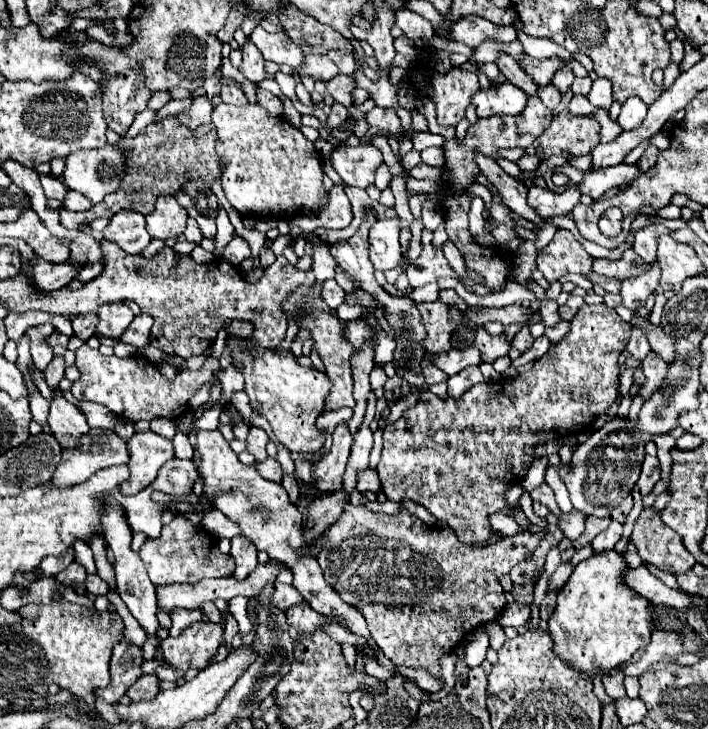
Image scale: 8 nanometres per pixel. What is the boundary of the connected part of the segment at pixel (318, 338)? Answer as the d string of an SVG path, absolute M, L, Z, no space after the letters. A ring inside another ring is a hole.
M315 281L313 285L301 285L297 287L285 301L283 301L283 313L287 317L287 321L293 321L299 329L307 329L311 339L313 339L313 347L319 353L323 365L325 365L325 375L331 379L333 387L327 395L327 403L325 403L325 411L335 411L341 407L355 407L355 399L353 399L353 379L351 379L351 353L353 353L353 345L349 343L347 335L345 335L345 321L341 321L337 317L337 311L331 309L323 299L321 299L321 291L323 291L323 283Z

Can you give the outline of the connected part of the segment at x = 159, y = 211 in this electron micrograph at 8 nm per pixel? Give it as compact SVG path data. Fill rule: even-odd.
M161 195L157 199L155 209L147 215L147 231L155 239L171 239L179 237L185 231L187 211L177 203L173 195Z

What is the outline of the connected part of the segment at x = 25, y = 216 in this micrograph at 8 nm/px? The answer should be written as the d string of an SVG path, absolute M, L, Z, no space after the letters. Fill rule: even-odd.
M31 208L25 209L21 213L21 217L17 219L17 223L19 223L19 238L23 239L37 253L39 259L45 259L49 263L67 261L69 251L65 251L65 247L61 247L53 239L53 235L49 235L49 231L45 231L45 227L35 211Z

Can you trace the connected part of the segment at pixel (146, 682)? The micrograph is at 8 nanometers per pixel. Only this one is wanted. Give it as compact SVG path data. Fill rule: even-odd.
M143 675L143 677L139 677L129 689L127 689L127 697L131 699L131 701L149 701L149 699L153 699L157 693L159 693L159 689L157 689L157 677L155 675Z

